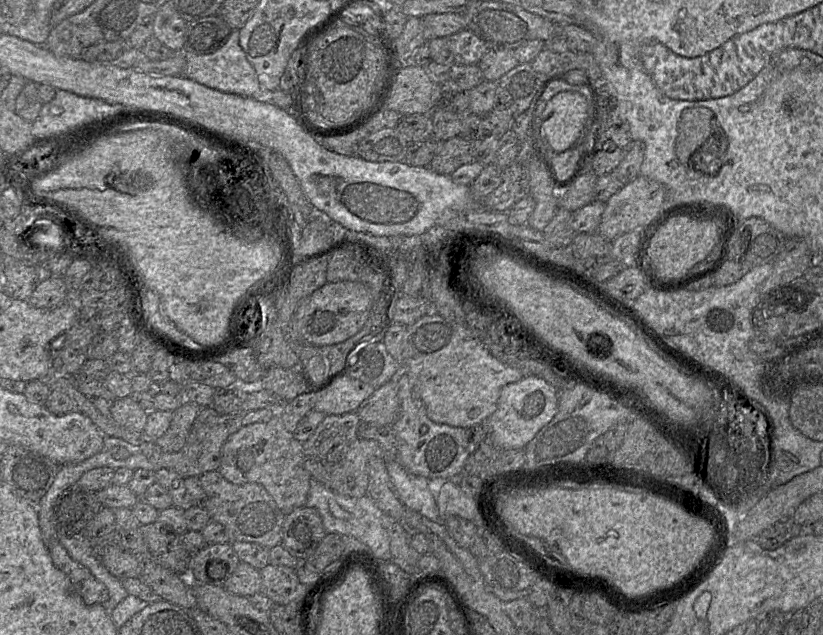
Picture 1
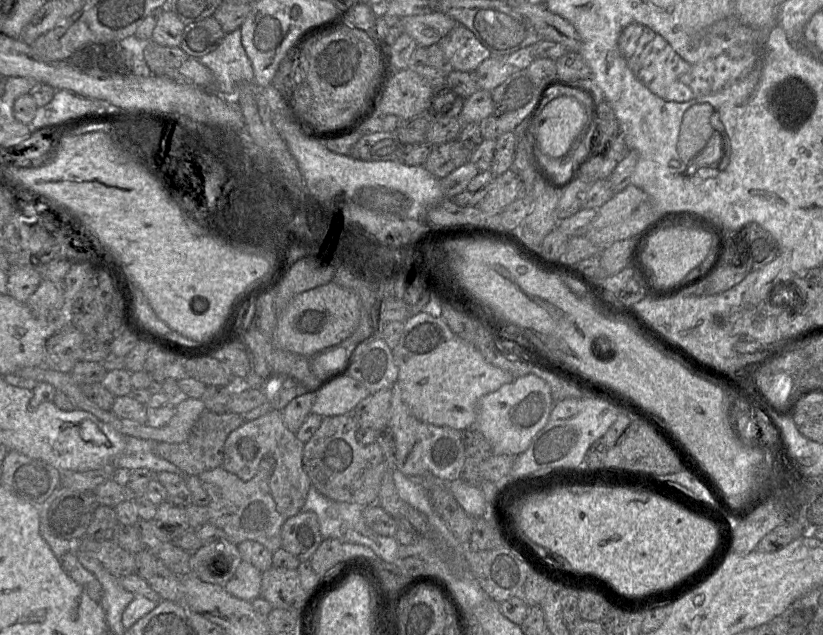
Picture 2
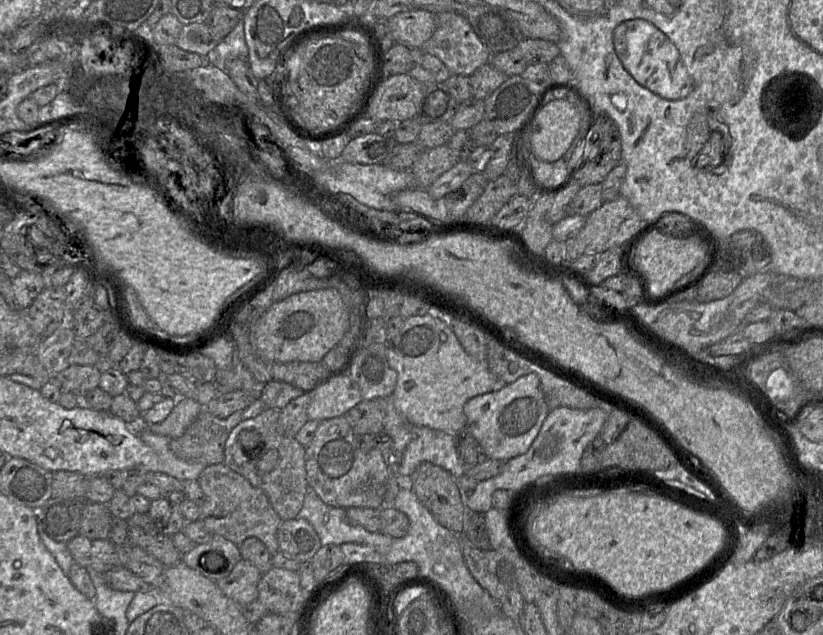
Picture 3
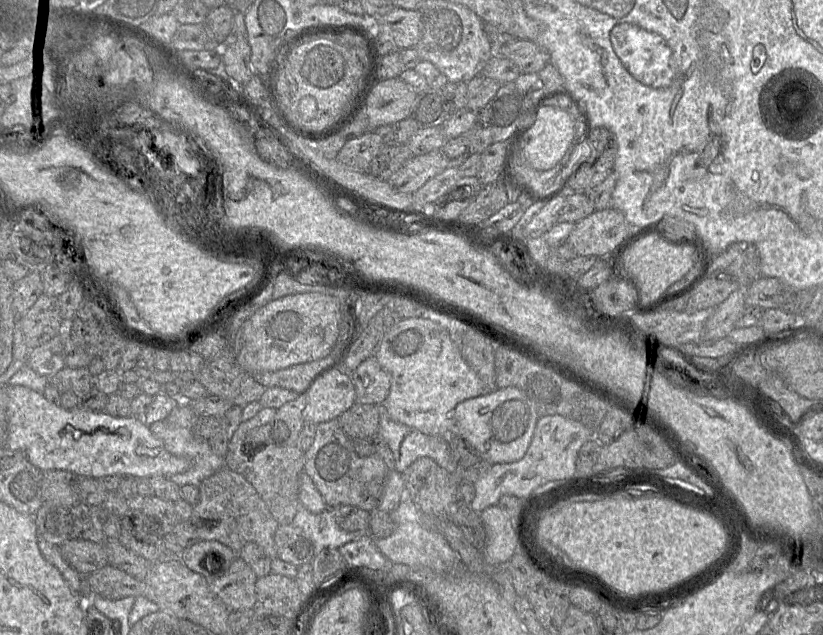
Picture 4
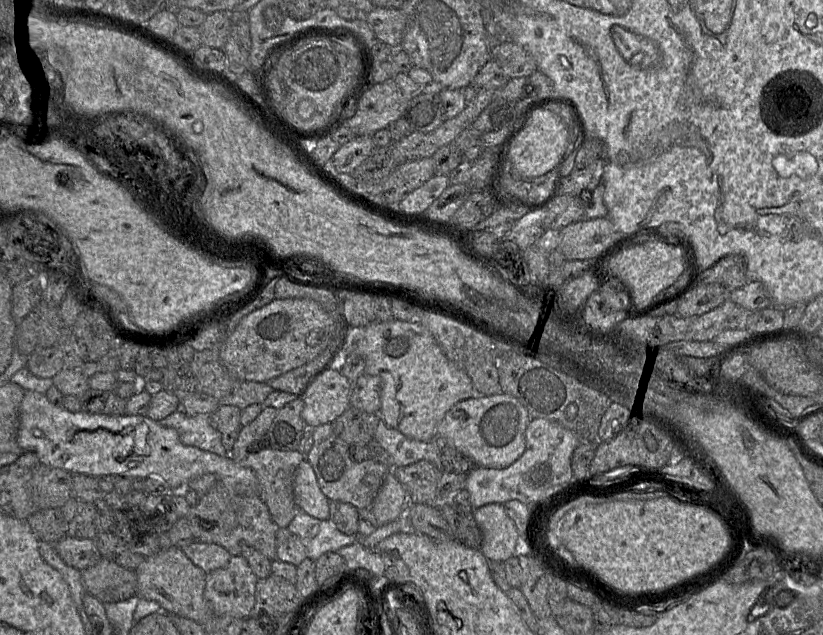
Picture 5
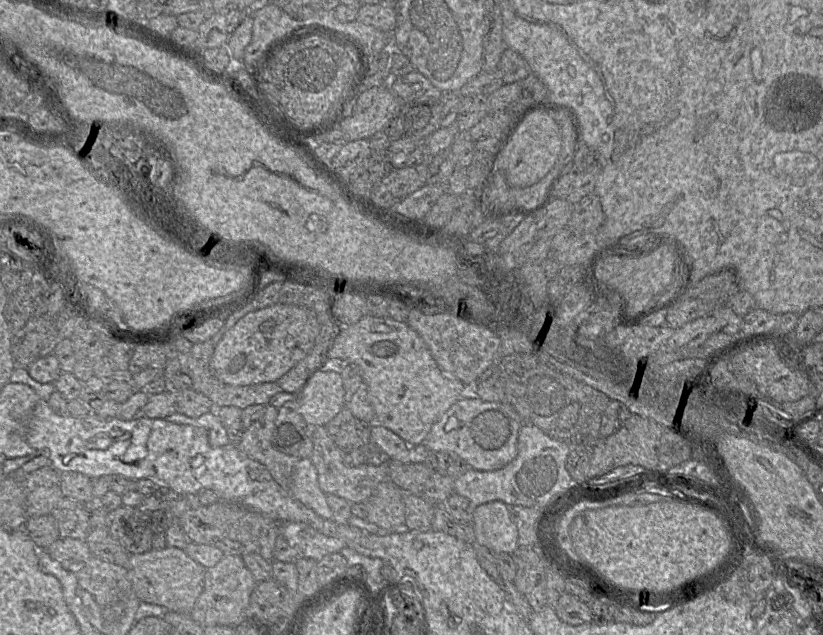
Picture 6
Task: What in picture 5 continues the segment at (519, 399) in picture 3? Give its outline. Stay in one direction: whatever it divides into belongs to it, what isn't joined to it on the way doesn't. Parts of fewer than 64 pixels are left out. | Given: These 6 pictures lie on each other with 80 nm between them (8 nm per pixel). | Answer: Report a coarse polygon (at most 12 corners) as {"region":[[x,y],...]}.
{"region":[[513,396],[452,406],[435,440],[475,466],[505,468],[525,451],[527,409]]}

